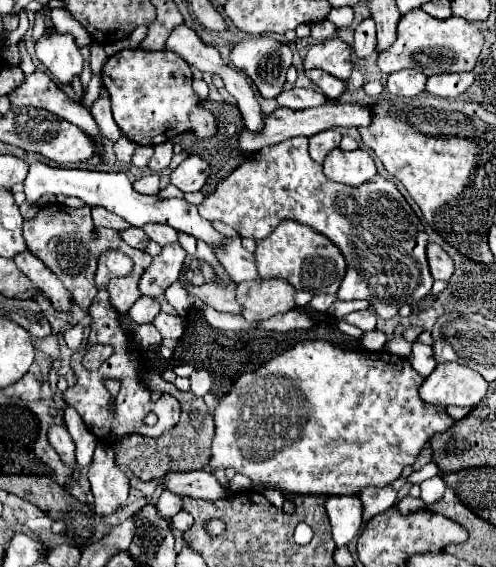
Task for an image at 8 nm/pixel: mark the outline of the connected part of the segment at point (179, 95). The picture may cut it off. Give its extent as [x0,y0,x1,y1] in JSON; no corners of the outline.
[101,48,215,146]

